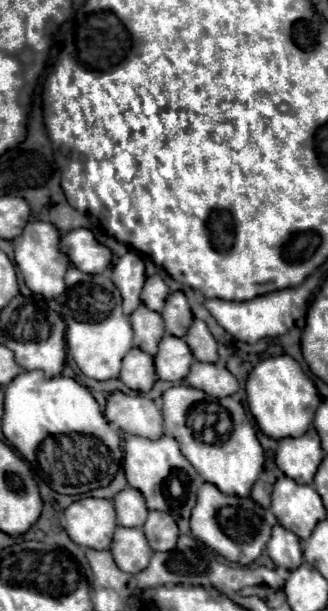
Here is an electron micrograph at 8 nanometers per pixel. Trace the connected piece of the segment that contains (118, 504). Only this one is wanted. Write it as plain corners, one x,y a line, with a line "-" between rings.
124,488
114,498
114,508
118,514
120,526
144,526
144,520
148,516
148,508
144,504
144,496
136,492
136,488

